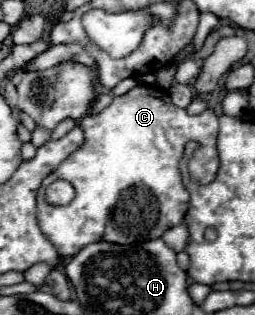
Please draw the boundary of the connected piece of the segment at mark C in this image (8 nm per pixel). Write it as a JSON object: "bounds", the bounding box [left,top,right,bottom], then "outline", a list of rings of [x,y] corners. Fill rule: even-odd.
{"bounds":[37,85,219,257],"outline":[[[139,85],[127,91],[121,97],[115,97],[113,103],[101,113],[89,113],[79,123],[85,131],[85,143],[73,155],[69,155],[41,185],[37,191],[37,219],[45,237],[55,245],[57,253],[63,257],[77,255],[85,245],[97,241],[109,241],[119,245],[145,243],[151,239],[159,239],[167,229],[179,225],[189,207],[189,193],[181,183],[179,161],[183,157],[185,145],[193,141],[197,143],[215,143],[219,121],[217,115],[207,109],[201,115],[189,115],[185,109],[175,107],[171,101],[155,97],[147,87]],[[57,179],[71,181],[75,187],[75,199],[65,207],[53,207],[45,201],[45,189]]]}

